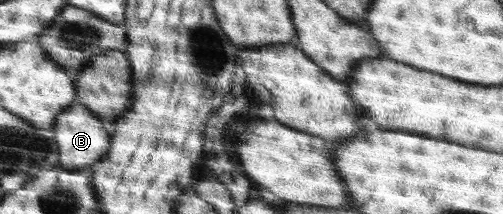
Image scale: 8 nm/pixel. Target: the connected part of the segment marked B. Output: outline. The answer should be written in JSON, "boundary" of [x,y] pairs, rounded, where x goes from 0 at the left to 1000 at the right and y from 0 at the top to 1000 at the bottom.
{"boundary":[[[155,481],[127,509],[103,603],[117,687],[117,776],[125,790],[173,790],[185,757],[209,734],[221,692],[221,636],[211,607],[203,607],[195,537]]]}

